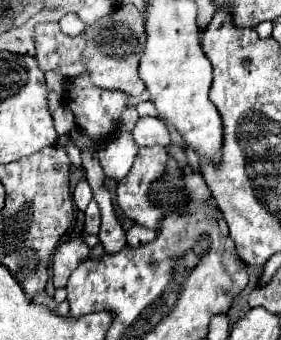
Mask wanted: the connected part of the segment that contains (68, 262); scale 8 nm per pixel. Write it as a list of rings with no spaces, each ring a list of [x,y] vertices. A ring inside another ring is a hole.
[[[81,238],[63,242],[63,244],[57,248],[55,256],[53,256],[53,282],[55,282],[55,288],[65,286],[69,274],[71,274],[83,260],[87,260],[87,256],[89,256],[89,246],[87,246]]]

